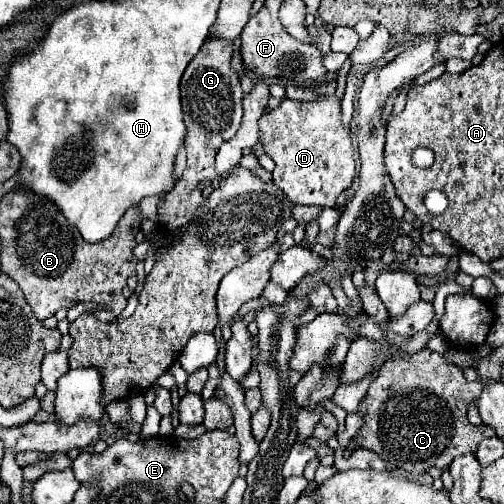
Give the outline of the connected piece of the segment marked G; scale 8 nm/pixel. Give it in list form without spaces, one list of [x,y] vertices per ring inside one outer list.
[[[207,40],[199,54],[189,62],[181,78],[181,102],[187,124],[187,168],[177,180],[175,188],[163,196],[157,208],[157,222],[167,230],[177,230],[185,226],[199,206],[205,204],[207,192],[201,184],[211,188],[219,186],[219,176],[215,172],[215,154],[221,144],[235,136],[243,116],[243,92],[237,74],[231,70],[231,42],[229,40]]]

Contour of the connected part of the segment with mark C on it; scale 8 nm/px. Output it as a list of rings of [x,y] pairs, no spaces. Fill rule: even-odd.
[[[429,348],[413,354],[411,358],[389,358],[381,366],[379,376],[371,382],[367,396],[361,400],[359,410],[363,412],[365,424],[357,434],[359,444],[361,448],[373,450],[387,464],[401,468],[409,474],[423,474],[431,466],[445,468],[457,456],[475,454],[481,440],[495,436],[493,428],[473,426],[467,420],[467,408],[473,400],[479,398],[479,392],[481,392],[479,382],[467,382],[459,366],[447,362],[443,354],[431,352]]]

